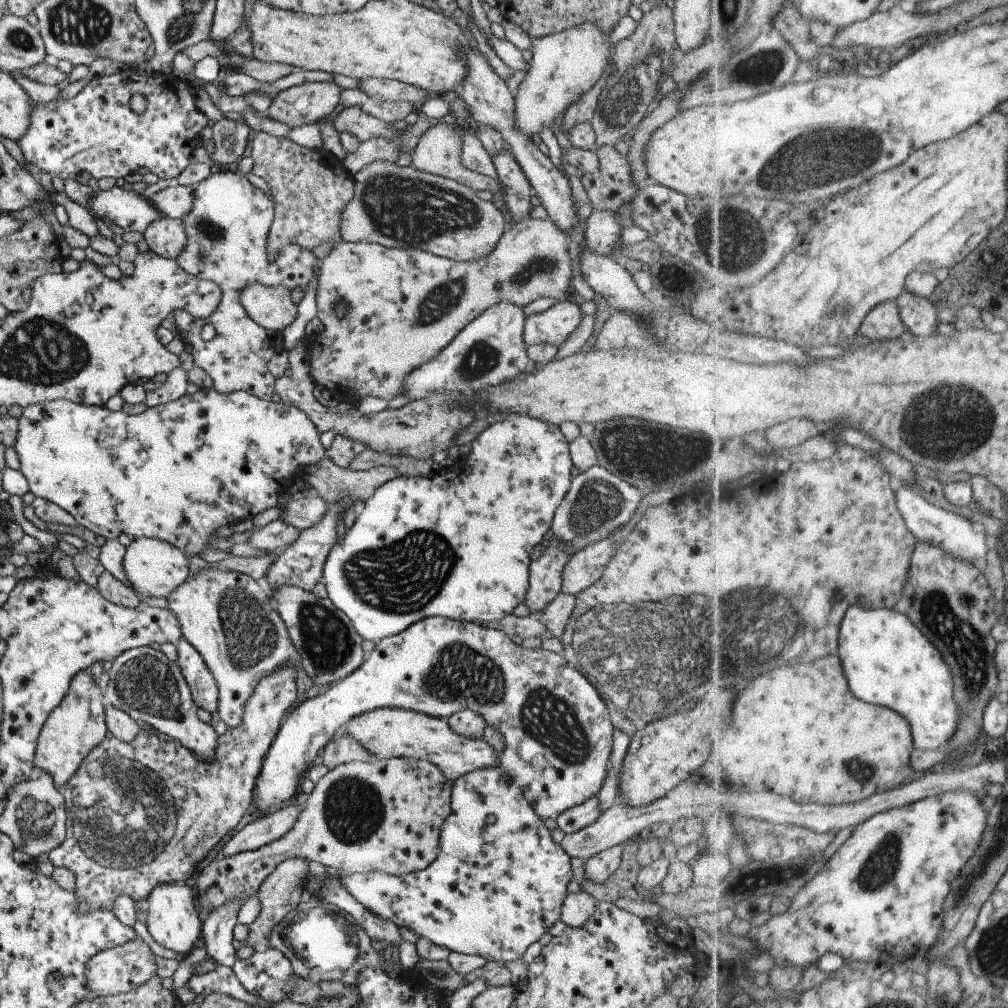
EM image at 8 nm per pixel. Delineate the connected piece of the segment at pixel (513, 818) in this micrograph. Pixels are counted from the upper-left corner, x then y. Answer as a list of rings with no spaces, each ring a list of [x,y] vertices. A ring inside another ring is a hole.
[[[500,766],[470,772],[453,782],[451,812],[441,827],[438,857],[425,870],[415,871],[406,876],[394,876],[383,871],[347,875],[327,868],[323,874],[314,874],[314,876],[308,877],[306,884],[304,884],[305,897],[309,897],[309,894],[312,894],[314,890],[320,890],[320,886],[324,884],[324,876],[328,873],[338,875],[342,886],[352,894],[353,898],[356,898],[357,902],[366,906],[372,914],[378,914],[380,918],[394,922],[398,928],[404,926],[404,928],[416,932],[418,936],[426,938],[429,942],[434,942],[436,946],[448,948],[451,952],[458,952],[459,954],[482,956],[487,962],[490,960],[505,962],[522,959],[528,946],[540,940],[546,932],[549,932],[555,922],[561,920],[562,904],[568,895],[568,884],[573,879],[570,856],[564,852],[560,843],[552,840],[551,832],[546,828],[544,820],[536,814],[531,803],[524,797],[524,792],[520,786],[517,786]]]

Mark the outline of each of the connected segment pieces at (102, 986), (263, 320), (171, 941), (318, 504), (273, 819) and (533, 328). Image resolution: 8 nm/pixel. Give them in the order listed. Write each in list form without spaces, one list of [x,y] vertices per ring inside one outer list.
[[[138,936],[132,942],[122,946],[96,952],[86,962],[86,988],[90,997],[116,995],[134,990],[136,986],[145,984],[152,974],[156,974],[156,962],[150,946]]]
[[[248,284],[240,294],[244,311],[258,324],[273,331],[283,331],[299,313],[288,288],[280,285]]]
[[[184,882],[156,884],[152,888],[152,893],[148,894],[144,907],[148,932],[160,946],[188,956],[201,943],[203,917],[196,910],[192,889]]]
[[[295,495],[293,500],[288,500],[288,504],[284,504],[280,518],[286,524],[302,531],[321,522],[327,507],[327,503],[317,495]]]
[[[303,802],[292,804],[286,808],[277,809],[272,814],[266,814],[256,818],[247,824],[234,836],[228,838],[217,858],[226,858],[248,851],[254,851],[266,844],[279,840],[294,827],[300,812],[303,810]]]
[[[570,296],[540,314],[525,316],[523,340],[527,347],[538,344],[560,347],[580,326],[583,317],[579,301]]]

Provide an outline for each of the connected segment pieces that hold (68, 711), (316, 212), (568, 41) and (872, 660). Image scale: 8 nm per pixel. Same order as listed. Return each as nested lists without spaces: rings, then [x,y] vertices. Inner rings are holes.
[[[86,669],[80,670],[72,678],[60,706],[56,706],[46,718],[35,751],[35,766],[38,771],[52,774],[57,788],[64,787],[76,774],[84,758],[110,735],[105,722],[105,704],[103,689],[97,685],[95,678]]]
[[[266,132],[254,134],[252,148],[250,148],[251,157],[254,159],[254,168],[252,173],[265,180],[270,188],[273,202],[275,205],[275,216],[270,231],[268,232],[267,254],[268,260],[276,260],[280,254],[280,248],[291,243],[295,243],[302,248],[313,250],[322,244],[333,244],[338,246],[343,241],[339,225],[341,215],[348,202],[354,197],[354,180],[352,175],[343,166],[332,153],[318,149],[308,149],[300,146],[292,140],[284,137],[271,136]]]
[[[584,22],[564,32],[532,39],[530,68],[514,92],[516,128],[528,136],[539,134],[544,128],[552,129],[556,118],[563,117],[568,106],[578,102],[604,74],[614,53],[608,38],[596,24]]]
[[[851,606],[843,622],[838,655],[843,659],[852,692],[865,702],[884,706],[911,720],[915,732],[916,749],[938,750],[956,738],[960,732],[962,708],[954,700],[954,676],[948,660],[926,634],[902,612],[896,609],[872,609]]]

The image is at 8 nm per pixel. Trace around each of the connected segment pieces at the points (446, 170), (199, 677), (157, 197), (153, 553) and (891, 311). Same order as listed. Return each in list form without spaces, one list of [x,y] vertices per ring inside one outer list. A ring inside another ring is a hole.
[[[449,118],[443,121],[436,121],[433,126],[430,126],[420,142],[416,144],[412,156],[411,167],[416,168],[423,172],[428,172],[429,174],[434,174],[437,176],[442,176],[455,182],[460,182],[464,186],[472,188],[474,191],[489,190],[494,192],[497,188],[496,181],[490,176],[485,176],[470,170],[462,164],[462,136],[464,136],[464,130],[457,130],[456,122],[450,120]]]
[[[183,637],[178,640],[178,667],[191,691],[196,707],[200,707],[210,715],[218,711],[219,691],[216,680],[206,667],[202,656]]]
[[[175,184],[160,190],[148,200],[163,217],[181,220],[182,216],[186,216],[192,210],[192,198],[194,198],[192,186],[186,187]]]
[[[149,537],[132,538],[132,543],[126,548],[122,567],[126,574],[127,584],[137,593],[146,596],[146,598],[164,598],[171,594],[182,584],[186,582],[189,576],[189,556],[177,547],[172,546],[168,542],[152,539]]]
[[[890,300],[874,308],[862,324],[860,337],[866,341],[901,339],[906,334],[906,324],[896,300]]]

